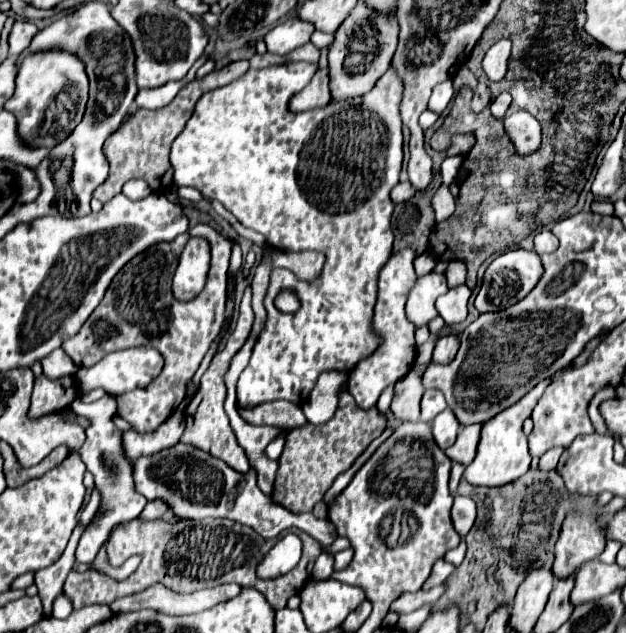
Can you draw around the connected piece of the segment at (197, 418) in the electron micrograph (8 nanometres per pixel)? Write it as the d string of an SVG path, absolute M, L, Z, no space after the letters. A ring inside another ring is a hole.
M248 283L246 291L244 291L244 297L242 297L242 303L240 303L240 317L238 317L236 329L228 335L228 339L224 341L224 347L214 355L208 371L202 375L198 393L192 397L190 405L186 407L186 431L182 435L182 443L188 443L192 447L198 447L198 449L210 453L212 457L222 459L224 463L228 463L230 467L242 473L248 471L249 462L244 449L236 441L236 435L234 435L234 431L230 427L230 419L228 419L228 415L224 411L224 399L226 399L224 375L226 375L226 371L230 367L230 359L238 353L240 345L244 345L244 341L248 339L248 335L252 331L254 311L252 311L252 303L250 301L252 301L252 285Z

